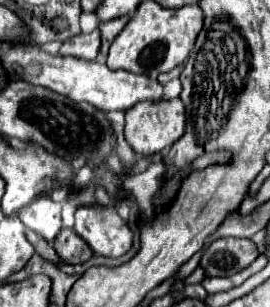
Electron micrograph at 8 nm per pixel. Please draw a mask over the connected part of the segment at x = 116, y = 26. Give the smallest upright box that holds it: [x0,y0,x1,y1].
[99,16,129,58]

